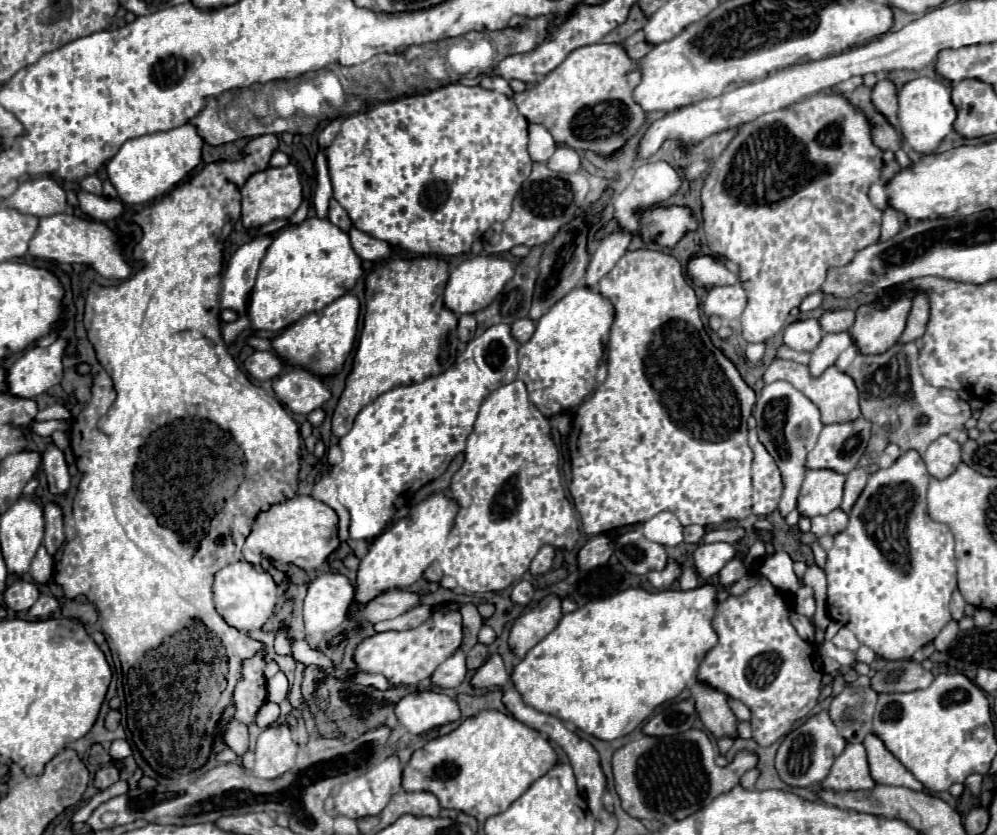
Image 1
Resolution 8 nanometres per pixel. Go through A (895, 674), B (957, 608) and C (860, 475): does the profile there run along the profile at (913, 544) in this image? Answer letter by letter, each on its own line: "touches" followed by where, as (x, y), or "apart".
A: touches (900, 659)
B: touches (949, 604)
C: touches (855, 501)

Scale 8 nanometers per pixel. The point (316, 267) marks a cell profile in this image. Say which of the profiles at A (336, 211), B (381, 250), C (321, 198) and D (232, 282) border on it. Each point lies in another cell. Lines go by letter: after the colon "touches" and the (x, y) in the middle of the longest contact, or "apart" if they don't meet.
A: touches (332, 222)
B: touches (352, 246)
C: touches (320, 217)
D: touches (256, 275)

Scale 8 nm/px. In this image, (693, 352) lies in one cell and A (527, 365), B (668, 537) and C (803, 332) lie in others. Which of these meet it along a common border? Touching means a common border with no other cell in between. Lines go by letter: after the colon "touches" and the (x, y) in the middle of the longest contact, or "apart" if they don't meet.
A: touches (609, 302)
B: touches (667, 511)
C: apart

